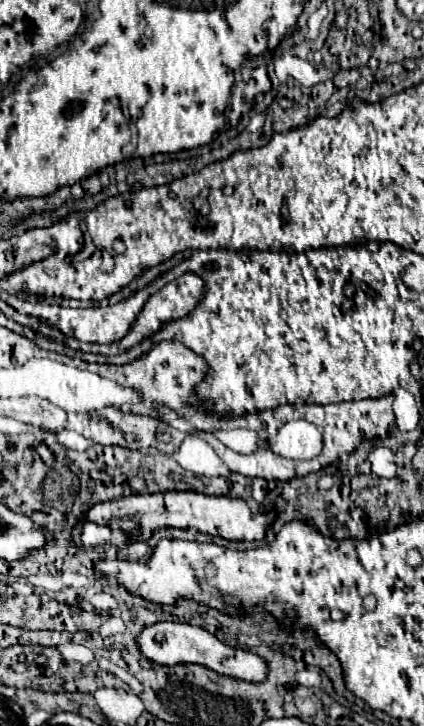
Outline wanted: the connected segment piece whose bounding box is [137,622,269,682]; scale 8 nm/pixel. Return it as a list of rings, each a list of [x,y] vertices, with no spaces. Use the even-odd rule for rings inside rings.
[[[157,622],[153,626],[147,626],[139,634],[137,644],[149,660],[153,660],[155,664],[163,664],[163,666],[175,666],[175,664],[183,664],[183,662],[201,664],[209,670],[215,670],[217,674],[233,676],[233,678],[247,680],[247,682],[265,682],[267,672],[269,672],[267,662],[261,656],[257,656],[249,650],[233,648],[233,646],[217,640],[205,628],[191,626],[187,622]]]

